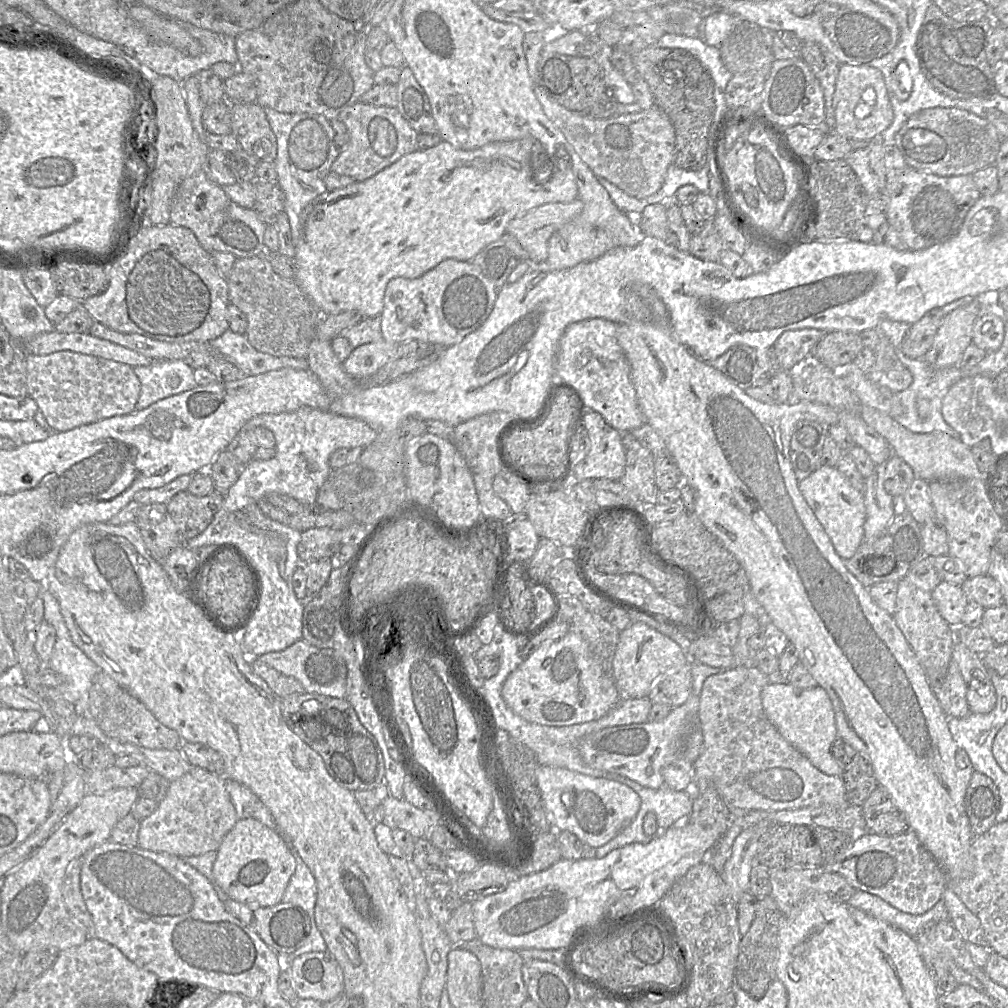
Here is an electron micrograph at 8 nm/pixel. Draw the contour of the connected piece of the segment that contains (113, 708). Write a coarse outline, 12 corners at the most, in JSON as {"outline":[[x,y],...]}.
{"outline":[[99,671],[88,709],[109,737],[176,749],[177,731]]}

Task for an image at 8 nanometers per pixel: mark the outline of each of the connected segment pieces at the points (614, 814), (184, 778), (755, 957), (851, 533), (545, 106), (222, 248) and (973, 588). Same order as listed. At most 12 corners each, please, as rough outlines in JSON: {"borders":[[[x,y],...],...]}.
{"borders":[[[539,765],[545,816],[598,848],[637,815],[619,782]],[[193,766],[140,821],[138,846],[216,851],[237,820],[224,776]],[[760,899],[741,939],[735,982],[755,999],[776,974],[786,916]],[[820,466],[799,490],[838,556],[864,541],[866,507],[836,467]],[[533,91],[596,177],[655,194],[676,136],[653,105],[608,119]],[[202,169],[178,184],[169,224],[209,253],[267,254],[266,225]],[[990,576],[967,578],[961,589],[984,609],[1003,604],[999,584]]]}

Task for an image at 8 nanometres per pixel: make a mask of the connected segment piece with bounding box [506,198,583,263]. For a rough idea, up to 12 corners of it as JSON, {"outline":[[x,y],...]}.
{"outline":[[583,203],[541,205],[510,221],[506,233],[533,263],[578,217]]}

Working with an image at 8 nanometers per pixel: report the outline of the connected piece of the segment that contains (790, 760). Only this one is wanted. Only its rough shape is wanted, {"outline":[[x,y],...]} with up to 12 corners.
{"outline":[[768,675],[704,681],[694,783],[726,805],[850,804],[767,719]]}

